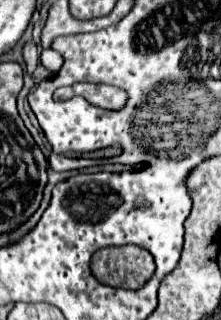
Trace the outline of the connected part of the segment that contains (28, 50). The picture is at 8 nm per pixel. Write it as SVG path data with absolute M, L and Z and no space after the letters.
M34 40L26 42L24 48L22 48L22 54L24 54L24 60L26 60L26 70L28 72L34 72L36 64L38 64L38 46Z

